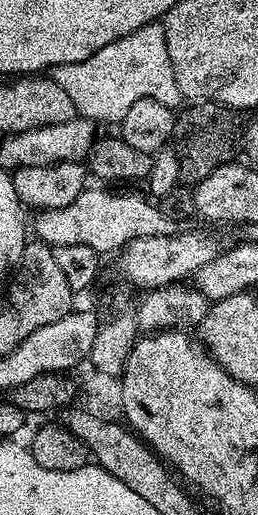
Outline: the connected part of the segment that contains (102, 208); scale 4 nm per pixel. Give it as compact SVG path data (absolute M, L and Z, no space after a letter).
M85 188L78 199L74 199L74 203L66 203L66 207L39 210L35 214L35 236L46 245L66 247L66 243L82 243L86 247L94 247L94 251L102 255L108 255L123 250L134 239L173 232L173 223L162 213L159 204L153 203L147 196L144 198L135 197L132 193L107 193L104 190L107 188L96 188L100 189Z

